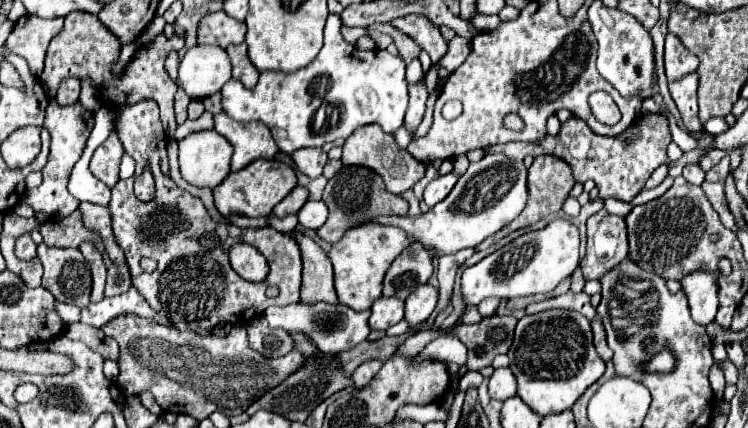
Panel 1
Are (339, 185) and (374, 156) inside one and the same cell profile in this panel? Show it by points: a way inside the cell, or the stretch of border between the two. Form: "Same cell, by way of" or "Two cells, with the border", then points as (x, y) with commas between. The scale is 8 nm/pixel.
Two cells, with the border (343, 165), (367, 166), (368, 168), (375, 170), (384, 179), (386, 190), (388, 190), (388, 192), (391, 192), (392, 194), (402, 195)

